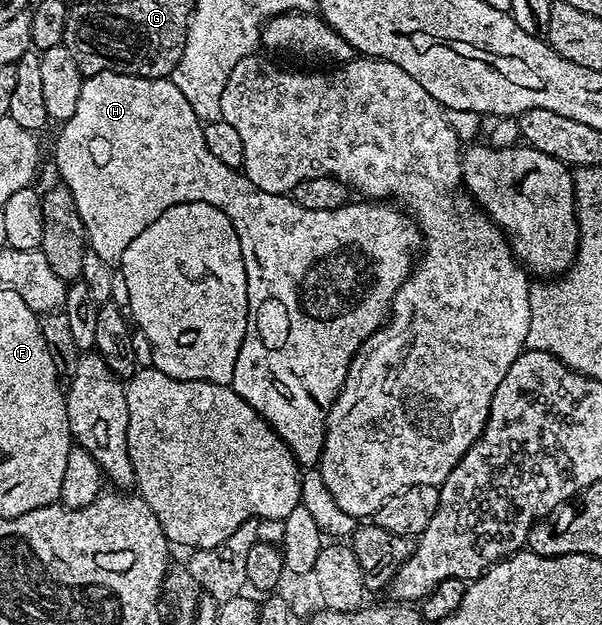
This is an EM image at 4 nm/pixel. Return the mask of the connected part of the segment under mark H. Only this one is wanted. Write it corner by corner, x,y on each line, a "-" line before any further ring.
93,73
85,76
82,95
78,95
78,108
59,129
60,138
56,141
56,169
60,172
59,180
70,191
70,195
74,195
78,215
84,224
87,248
96,252
100,259
109,263
119,262
133,239
142,235
142,231
146,231
146,227
150,227
150,223
154,223
154,219
158,219
162,211
178,203
210,203
210,207
218,207
218,211
222,211
226,219
234,223
234,231
238,231
238,243
242,243
242,259
246,263
248,326
242,351
238,351
238,363
234,363
234,379
230,388
239,397
246,399
246,403
250,403
250,407
258,411
260,418
288,444
297,465
315,466
320,460
320,452
324,446
328,412
344,385
352,357
359,349
364,348
364,341
385,324
390,313
392,296
396,294
398,287
402,287
402,283
414,268
414,253
412,257
411,248
415,243
417,246
418,231
412,219
395,204
373,203
368,199
357,200
357,205
349,203
334,211
310,211
307,207
298,207
298,203
294,203
291,196
284,194
283,197
280,194
283,192
269,191
259,185
252,185
240,169
226,167
226,163
218,163
218,159
210,155
200,117
194,115
194,107
186,103
186,95
182,95
176,84
166,77
125,77
123,73

